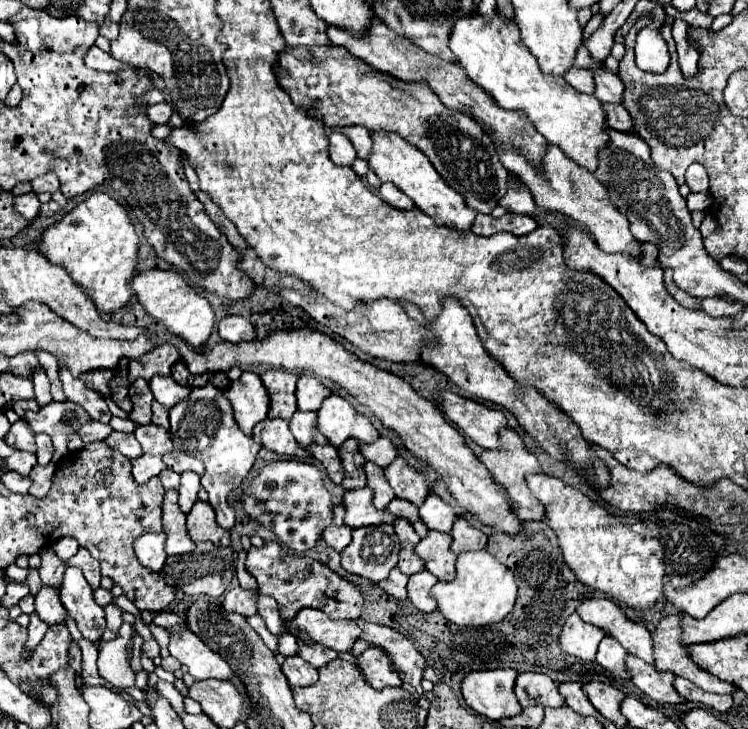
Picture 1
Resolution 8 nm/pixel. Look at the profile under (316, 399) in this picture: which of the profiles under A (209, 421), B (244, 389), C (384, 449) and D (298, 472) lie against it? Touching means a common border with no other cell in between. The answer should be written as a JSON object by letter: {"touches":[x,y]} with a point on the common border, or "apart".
{"A":"apart","B":"apart","C":"apart","D":"apart"}

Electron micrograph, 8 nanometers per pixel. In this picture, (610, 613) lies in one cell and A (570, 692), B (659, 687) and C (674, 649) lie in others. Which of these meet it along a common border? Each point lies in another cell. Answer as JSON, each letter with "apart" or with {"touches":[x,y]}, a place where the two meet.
{"A":"apart","B":{"touches":[641,658]},"C":{"touches":[653,647]}}

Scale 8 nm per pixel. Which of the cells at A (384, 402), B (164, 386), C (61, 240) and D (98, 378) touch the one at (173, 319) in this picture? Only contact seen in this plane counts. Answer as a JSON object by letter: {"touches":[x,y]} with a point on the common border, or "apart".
{"A":{"touches":[181,339]},"B":"apart","C":{"touches":[130,281]},"D":"apart"}

